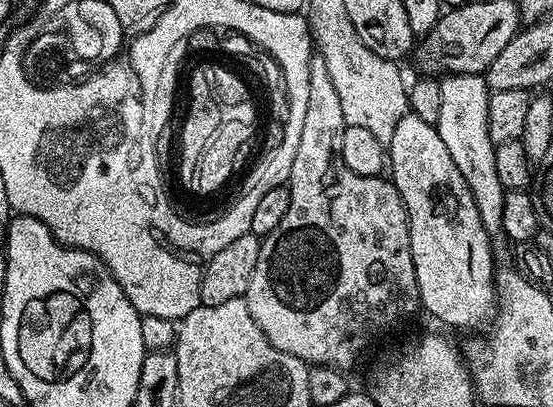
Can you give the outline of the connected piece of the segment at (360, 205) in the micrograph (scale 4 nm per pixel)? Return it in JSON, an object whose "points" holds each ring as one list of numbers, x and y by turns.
{"points":[[319,53,311,57,310,99,307,100,307,114,303,120,303,133,299,137,299,150,295,152,295,161,291,161,291,177,287,184,291,193,291,205,283,221,269,235,261,239,259,262,255,265,255,273,251,273,251,285,247,285,243,296,247,309,251,309,251,317,255,317,255,325,263,329,263,333,275,349,283,349,283,353,291,353,291,357,299,357,307,365,318,367,339,367,349,369,349,366,369,347,369,342,380,331,389,331,400,323,405,323,416,311,422,310,419,297,419,285,415,281,415,265,411,261,411,233,409,218,405,212,403,201,395,189,395,185,381,175,363,177,359,173,351,173,347,165,343,165,343,133,347,126,343,105,339,101,339,92,335,90,335,81,331,81,331,73,327,73,327,61]]}

